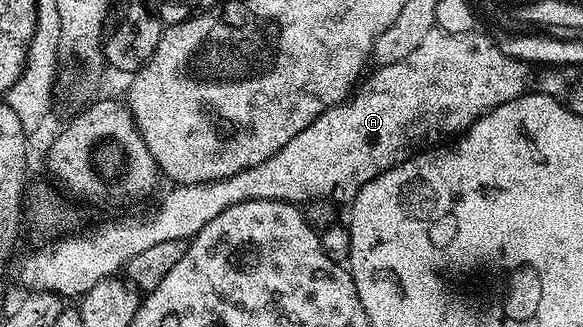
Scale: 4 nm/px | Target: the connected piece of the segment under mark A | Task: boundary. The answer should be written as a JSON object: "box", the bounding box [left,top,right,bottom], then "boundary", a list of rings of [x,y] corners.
{"box":[17,27,531,299],"boundary":[[[436,27],[423,35],[419,47],[415,47],[411,55],[399,59],[399,63],[382,65],[375,71],[373,74],[370,72],[354,88],[348,99],[319,115],[319,119],[299,131],[299,135],[295,135],[295,139],[291,139],[287,147],[271,155],[271,159],[263,159],[263,163],[249,167],[247,171],[239,171],[239,175],[231,175],[227,179],[194,185],[174,184],[173,190],[158,203],[157,210],[150,217],[111,221],[99,226],[94,233],[81,233],[78,237],[61,235],[53,239],[50,245],[41,245],[38,249],[31,250],[17,269],[22,287],[25,291],[57,293],[62,299],[80,299],[87,291],[91,291],[91,287],[95,287],[95,283],[120,274],[127,262],[135,259],[135,255],[155,247],[155,243],[168,243],[171,239],[188,242],[199,231],[203,231],[203,227],[207,227],[211,219],[215,219],[215,215],[223,215],[223,211],[227,211],[227,207],[235,207],[235,203],[259,199],[294,203],[312,202],[314,199],[352,202],[357,192],[371,183],[371,179],[383,175],[383,171],[411,159],[417,153],[434,148],[442,139],[456,138],[484,113],[490,113],[492,109],[511,99],[522,97],[531,85],[530,66],[505,55],[498,42],[494,39],[492,41],[487,34],[480,31],[448,33]]]}

